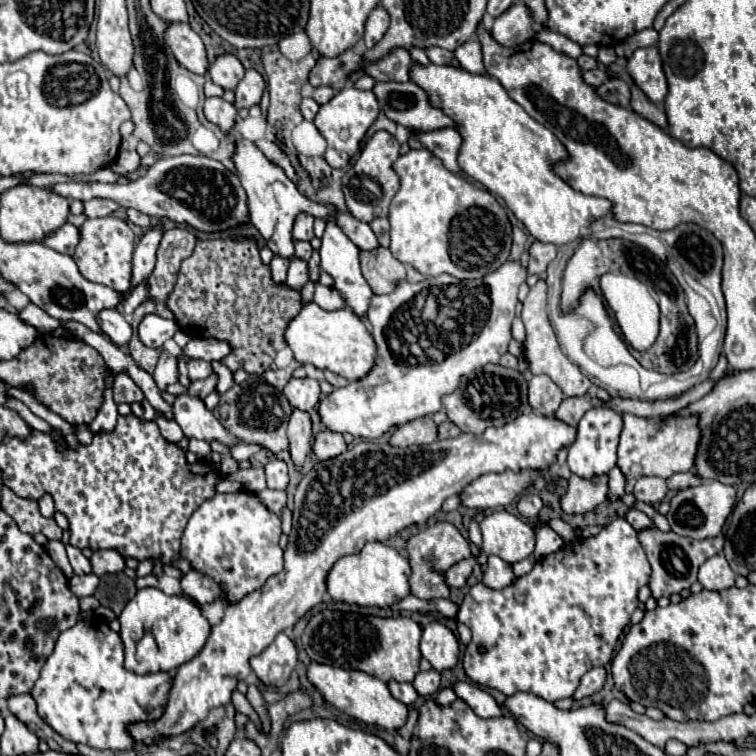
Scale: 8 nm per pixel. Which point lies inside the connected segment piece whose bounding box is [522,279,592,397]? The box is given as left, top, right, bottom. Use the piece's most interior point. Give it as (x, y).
(541, 349)

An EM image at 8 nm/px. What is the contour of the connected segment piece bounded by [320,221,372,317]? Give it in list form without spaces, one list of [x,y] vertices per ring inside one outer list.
[[[328,221],[328,225],[326,225],[326,231],[322,237],[322,247],[320,247],[320,257],[322,257],[322,271],[326,271],[334,279],[334,289],[342,295],[346,307],[352,313],[356,313],[358,317],[366,317],[366,311],[368,311],[368,305],[372,299],[372,289],[360,273],[358,247],[332,221]]]

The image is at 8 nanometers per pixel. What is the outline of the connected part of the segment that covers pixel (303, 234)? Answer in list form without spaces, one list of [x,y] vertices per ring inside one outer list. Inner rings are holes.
[[[300,213],[294,221],[294,229],[292,229],[292,239],[294,241],[310,241],[314,237],[314,217]]]

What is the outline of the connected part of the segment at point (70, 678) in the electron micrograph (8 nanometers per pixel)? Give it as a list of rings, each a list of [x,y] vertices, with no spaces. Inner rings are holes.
[[[78,621],[72,629],[60,633],[54,653],[42,667],[42,675],[32,689],[32,697],[38,703],[40,717],[62,737],[84,743],[94,749],[112,749],[112,751],[126,751],[134,747],[132,737],[126,731],[128,723],[134,721],[150,721],[158,719],[166,705],[166,695],[170,689],[170,675],[168,673],[152,673],[152,675],[138,675],[126,671],[122,665],[124,647],[120,635],[114,633],[102,621]]]

